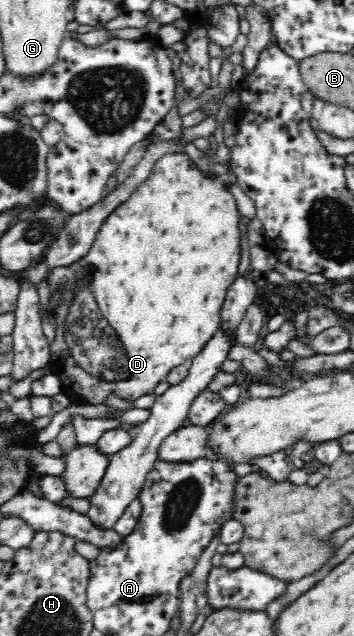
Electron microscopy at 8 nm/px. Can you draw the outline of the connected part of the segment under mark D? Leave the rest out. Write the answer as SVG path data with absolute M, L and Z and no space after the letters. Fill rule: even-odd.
M167 155L159 159L145 185L139 187L128 201L117 207L104 220L89 251L82 258L69 263L69 265L53 267L48 271L43 281L47 284L50 297L56 297L52 303L52 314L54 315L56 329L53 339L49 341L51 363L49 371L60 379L61 392L70 398L71 403L79 406L89 405L97 409L100 404L107 403L109 399L115 397L115 399L121 399L123 403L129 403L133 407L133 403L139 397L143 397L147 393L154 393L153 390L156 385L169 375L171 369L178 368L185 361L191 361L204 348L215 330L221 325L225 291L227 291L227 287L229 287L229 283L235 277L237 267L239 267L239 241L241 241L242 234L237 228L240 215L236 201L224 182L225 179L220 177L205 178L197 167L193 170L193 165L189 162L188 156ZM71 361L75 362L77 367L80 368L79 373L87 372L87 377L91 377L91 381L97 381L97 383L87 385L79 377L71 377Z

